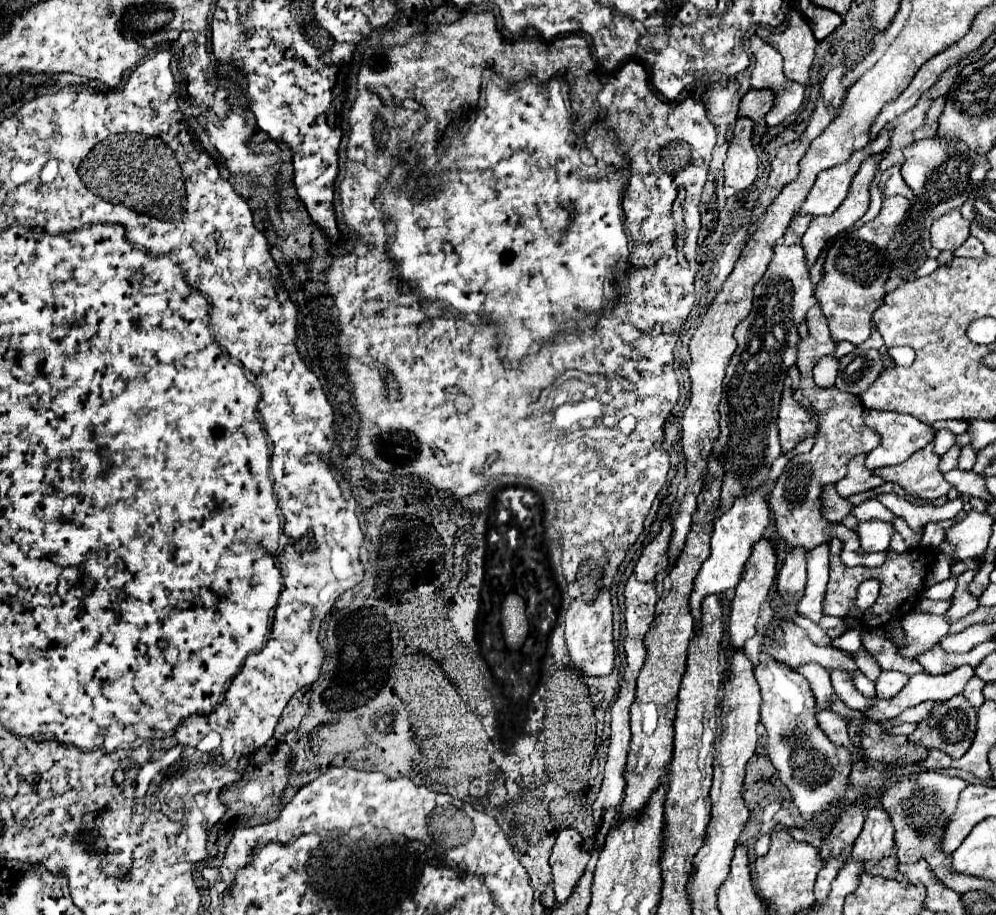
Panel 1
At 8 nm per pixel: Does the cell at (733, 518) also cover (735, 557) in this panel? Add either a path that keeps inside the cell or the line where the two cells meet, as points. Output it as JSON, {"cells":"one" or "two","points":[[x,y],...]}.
{"cells":"one","points":[[735,554]]}

